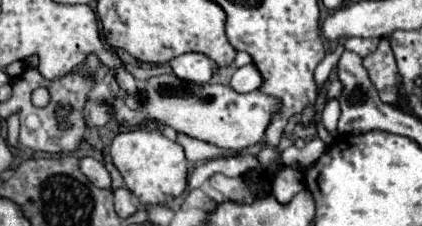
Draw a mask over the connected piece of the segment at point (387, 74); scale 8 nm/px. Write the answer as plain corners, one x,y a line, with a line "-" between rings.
383,37
377,51
363,59
363,65
367,67
369,77
371,77
373,85
377,87
381,101
399,103
397,89
399,89
401,79
399,79
399,73
397,73
397,63
395,63
393,51
389,47
389,39

